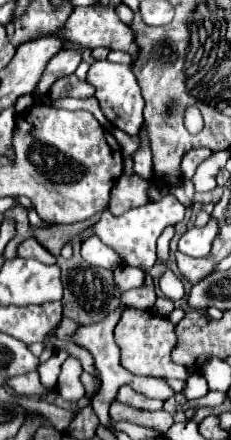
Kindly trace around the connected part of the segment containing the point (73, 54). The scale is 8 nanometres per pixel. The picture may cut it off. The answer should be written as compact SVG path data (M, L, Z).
M63 49L59 51L47 65L47 69L43 71L43 77L35 89L35 95L45 95L49 85L53 85L53 81L57 81L59 77L65 75L73 75L77 65L81 63L81 51L79 49Z

